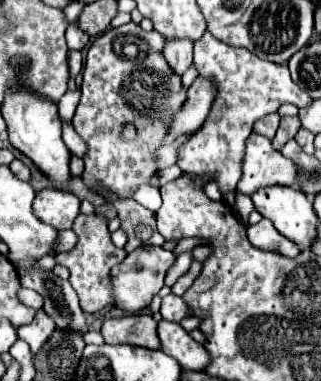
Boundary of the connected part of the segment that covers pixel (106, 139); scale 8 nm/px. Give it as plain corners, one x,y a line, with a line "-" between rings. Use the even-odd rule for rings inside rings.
124,24
120,28
110,28
108,32
100,34
86,56
84,80
82,80
82,100
76,108
72,124
78,136
88,144
88,152
84,154
84,172
82,180
88,188
100,188
104,194
112,198
132,198
138,186
148,184
150,176
156,172
156,150
164,144
166,128
176,110
182,108
186,102
186,88
182,86
182,78
172,72
164,54
164,36
156,30
144,32
140,24
-
126,124
134,124
138,138
136,140
122,140
122,130

